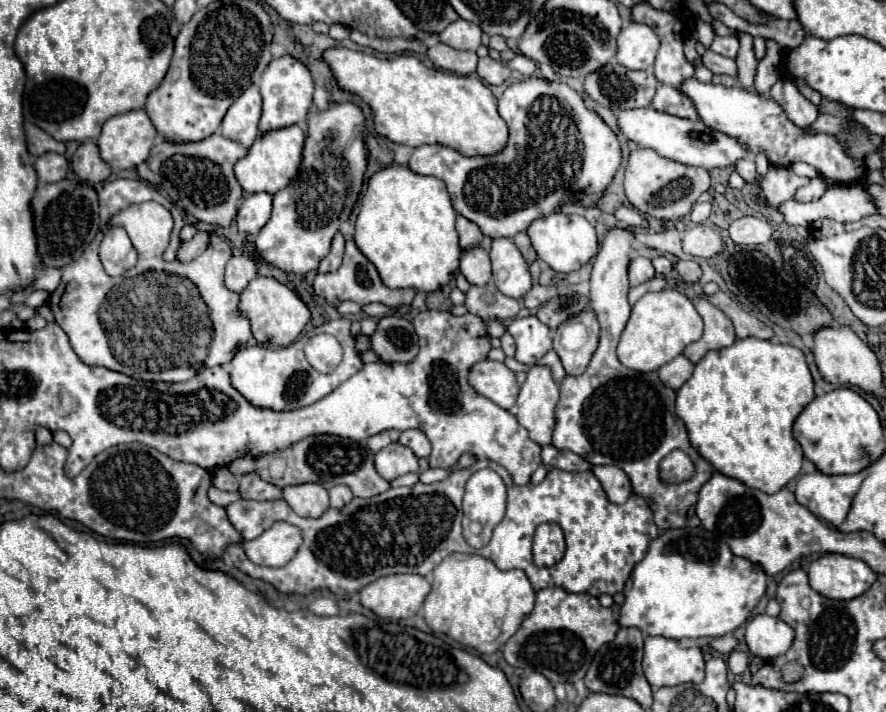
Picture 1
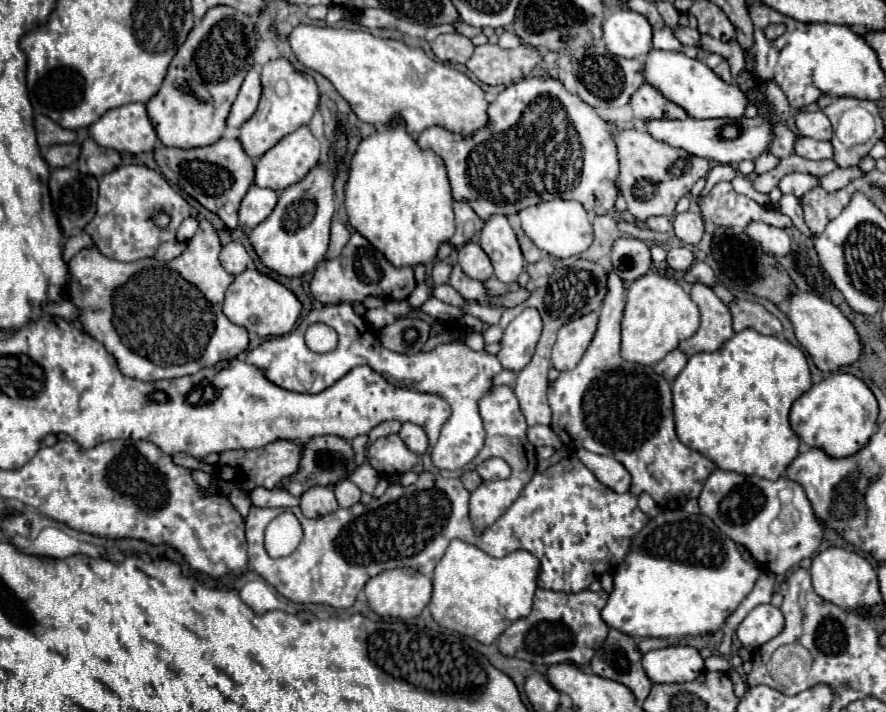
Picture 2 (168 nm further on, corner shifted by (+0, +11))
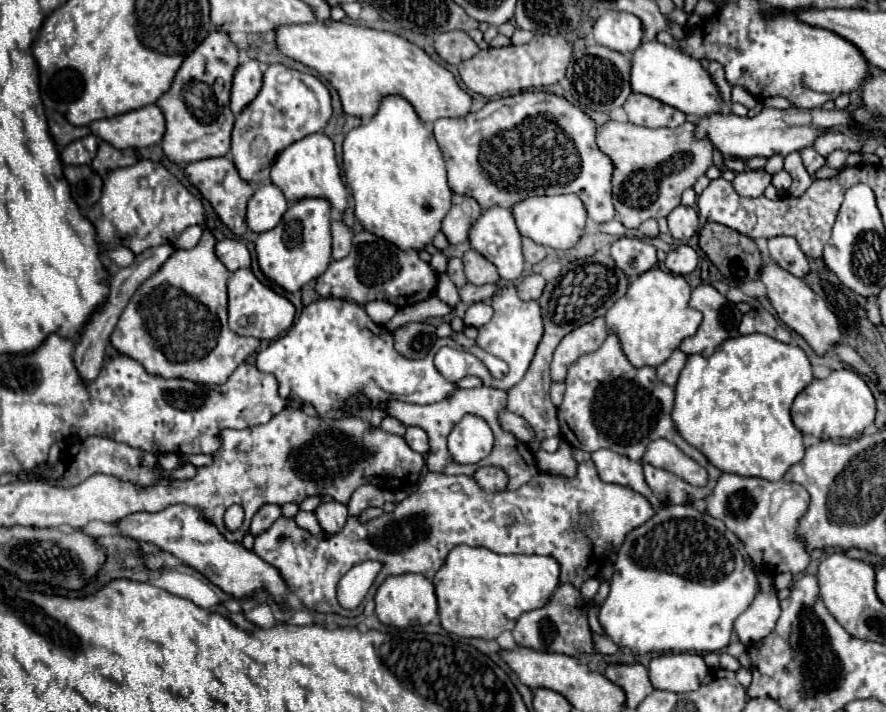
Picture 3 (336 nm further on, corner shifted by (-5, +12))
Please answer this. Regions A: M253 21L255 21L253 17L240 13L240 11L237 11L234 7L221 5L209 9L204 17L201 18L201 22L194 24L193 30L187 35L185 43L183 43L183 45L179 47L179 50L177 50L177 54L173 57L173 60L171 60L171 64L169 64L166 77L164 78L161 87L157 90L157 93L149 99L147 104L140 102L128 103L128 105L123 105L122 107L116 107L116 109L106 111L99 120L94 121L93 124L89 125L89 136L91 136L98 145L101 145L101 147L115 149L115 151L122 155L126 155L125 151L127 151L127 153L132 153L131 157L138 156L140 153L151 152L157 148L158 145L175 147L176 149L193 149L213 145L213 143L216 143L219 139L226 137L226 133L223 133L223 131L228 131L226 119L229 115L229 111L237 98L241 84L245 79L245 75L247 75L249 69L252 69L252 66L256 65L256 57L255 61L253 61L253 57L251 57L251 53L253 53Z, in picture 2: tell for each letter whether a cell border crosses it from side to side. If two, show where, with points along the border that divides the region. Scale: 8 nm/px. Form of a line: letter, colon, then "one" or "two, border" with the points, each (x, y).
A: two, border (146, 104), (146, 112), (159, 144)

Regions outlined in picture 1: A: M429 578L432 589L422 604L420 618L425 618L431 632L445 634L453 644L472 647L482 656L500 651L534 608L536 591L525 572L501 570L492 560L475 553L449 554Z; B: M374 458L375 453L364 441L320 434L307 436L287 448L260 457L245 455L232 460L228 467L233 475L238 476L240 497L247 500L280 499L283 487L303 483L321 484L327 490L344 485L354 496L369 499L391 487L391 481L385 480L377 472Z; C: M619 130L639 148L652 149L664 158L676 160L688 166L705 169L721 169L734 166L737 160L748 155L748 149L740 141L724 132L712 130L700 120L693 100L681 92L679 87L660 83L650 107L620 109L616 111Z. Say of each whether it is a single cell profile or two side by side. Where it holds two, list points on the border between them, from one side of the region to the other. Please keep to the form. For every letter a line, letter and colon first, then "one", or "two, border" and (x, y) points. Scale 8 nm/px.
A: one
B: two, border (238, 477), (246, 471), (254, 470), (262, 479), (275, 483), (282, 488)
C: two, border (650, 107), (666, 111), (672, 115), (678, 115), (681, 118), (699, 120)

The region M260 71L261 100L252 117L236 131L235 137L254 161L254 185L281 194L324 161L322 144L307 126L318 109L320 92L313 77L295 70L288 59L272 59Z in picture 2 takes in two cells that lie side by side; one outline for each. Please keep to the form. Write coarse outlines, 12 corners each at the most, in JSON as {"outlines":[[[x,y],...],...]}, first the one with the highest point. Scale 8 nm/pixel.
{"outlines":[[[288,59],[260,68],[261,100],[235,135],[254,162],[320,101]],[[308,126],[254,162],[254,185],[281,194],[324,161]]]}

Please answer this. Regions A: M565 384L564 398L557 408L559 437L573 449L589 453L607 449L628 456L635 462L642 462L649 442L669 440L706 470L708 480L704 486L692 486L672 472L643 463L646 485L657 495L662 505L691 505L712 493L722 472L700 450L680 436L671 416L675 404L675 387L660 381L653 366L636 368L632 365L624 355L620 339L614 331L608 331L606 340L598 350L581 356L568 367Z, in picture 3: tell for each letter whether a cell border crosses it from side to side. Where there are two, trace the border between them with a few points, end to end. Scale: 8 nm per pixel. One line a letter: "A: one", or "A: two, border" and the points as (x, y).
A: one

